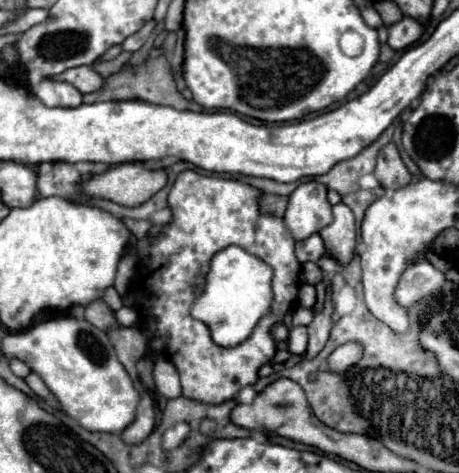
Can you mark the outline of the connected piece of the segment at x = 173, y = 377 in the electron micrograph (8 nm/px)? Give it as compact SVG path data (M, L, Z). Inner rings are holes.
M158 360L154 364L154 382L156 382L158 394L162 398L166 398L166 400L178 398L182 394L178 372L176 372L176 368L168 360Z

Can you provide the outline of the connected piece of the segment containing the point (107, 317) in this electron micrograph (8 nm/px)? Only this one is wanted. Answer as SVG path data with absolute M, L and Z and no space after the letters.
M94 300L88 306L84 306L84 316L88 322L92 322L100 330L110 330L110 326L118 326L114 312L104 304L104 300Z

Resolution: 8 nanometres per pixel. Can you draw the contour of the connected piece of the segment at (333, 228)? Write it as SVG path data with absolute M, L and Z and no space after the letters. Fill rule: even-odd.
M346 204L332 206L334 220L320 230L320 236L326 244L326 254L338 260L340 264L348 264L352 260L352 252L356 246L356 224L354 214Z

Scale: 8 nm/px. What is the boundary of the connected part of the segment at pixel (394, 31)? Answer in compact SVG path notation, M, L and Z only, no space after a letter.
M404 16L400 22L388 26L388 44L394 50L404 50L412 46L422 36L422 32L424 32L424 26L418 20Z

